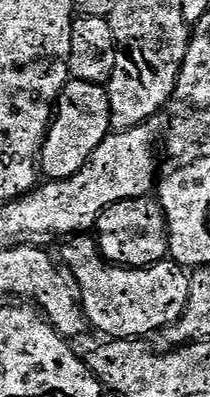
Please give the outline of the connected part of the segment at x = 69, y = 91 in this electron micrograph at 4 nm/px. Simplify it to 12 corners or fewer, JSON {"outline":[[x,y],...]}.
{"outline":[[70,79],[39,168],[70,180],[111,132],[109,93]]}

